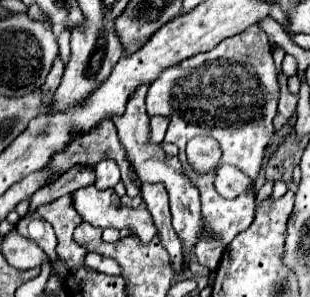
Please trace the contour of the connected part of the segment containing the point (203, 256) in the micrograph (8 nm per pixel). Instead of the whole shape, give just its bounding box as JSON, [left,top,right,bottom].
[196,240,224,270]

